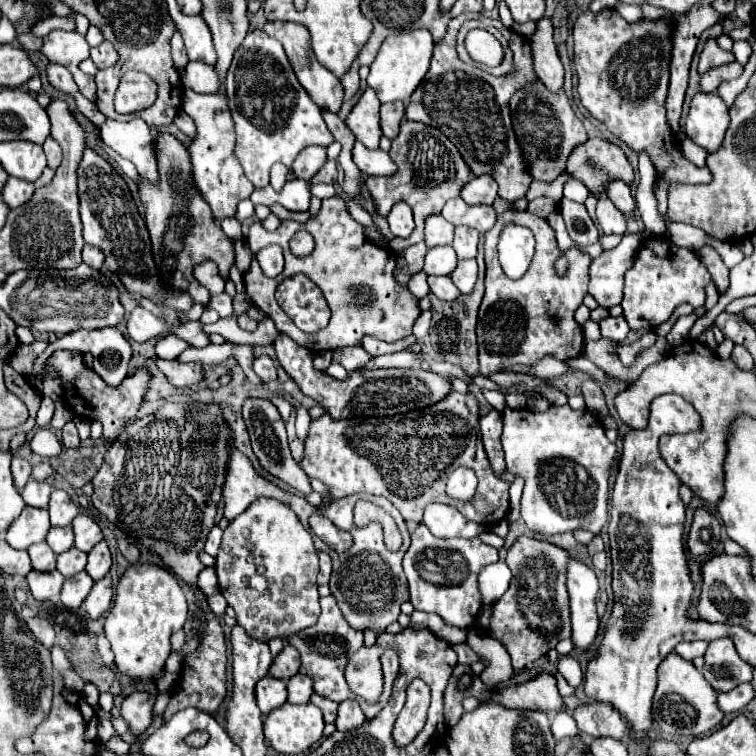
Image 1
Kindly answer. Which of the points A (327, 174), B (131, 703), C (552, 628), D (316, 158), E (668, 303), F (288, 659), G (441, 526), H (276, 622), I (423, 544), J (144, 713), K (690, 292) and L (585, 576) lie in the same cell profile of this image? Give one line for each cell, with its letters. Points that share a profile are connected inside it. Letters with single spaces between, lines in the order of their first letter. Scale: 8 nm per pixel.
A
B J
C
D
E K
F
G
H
I
L

